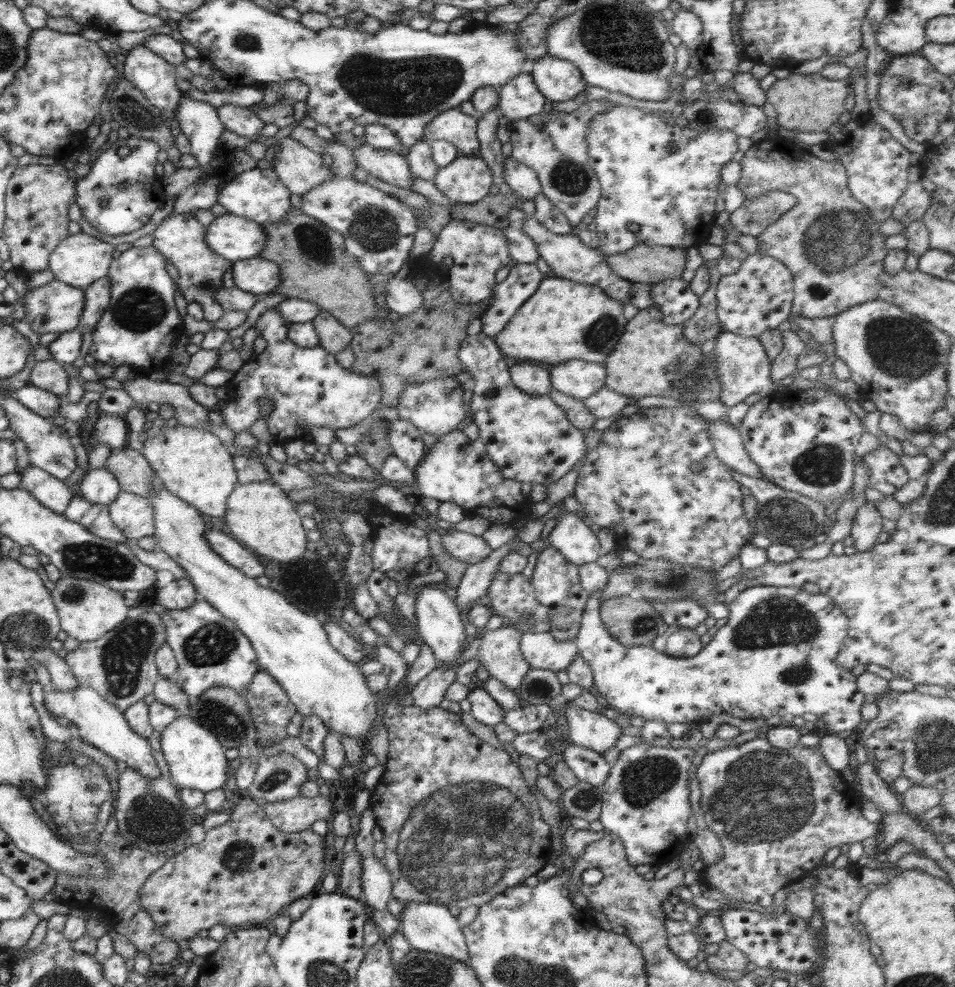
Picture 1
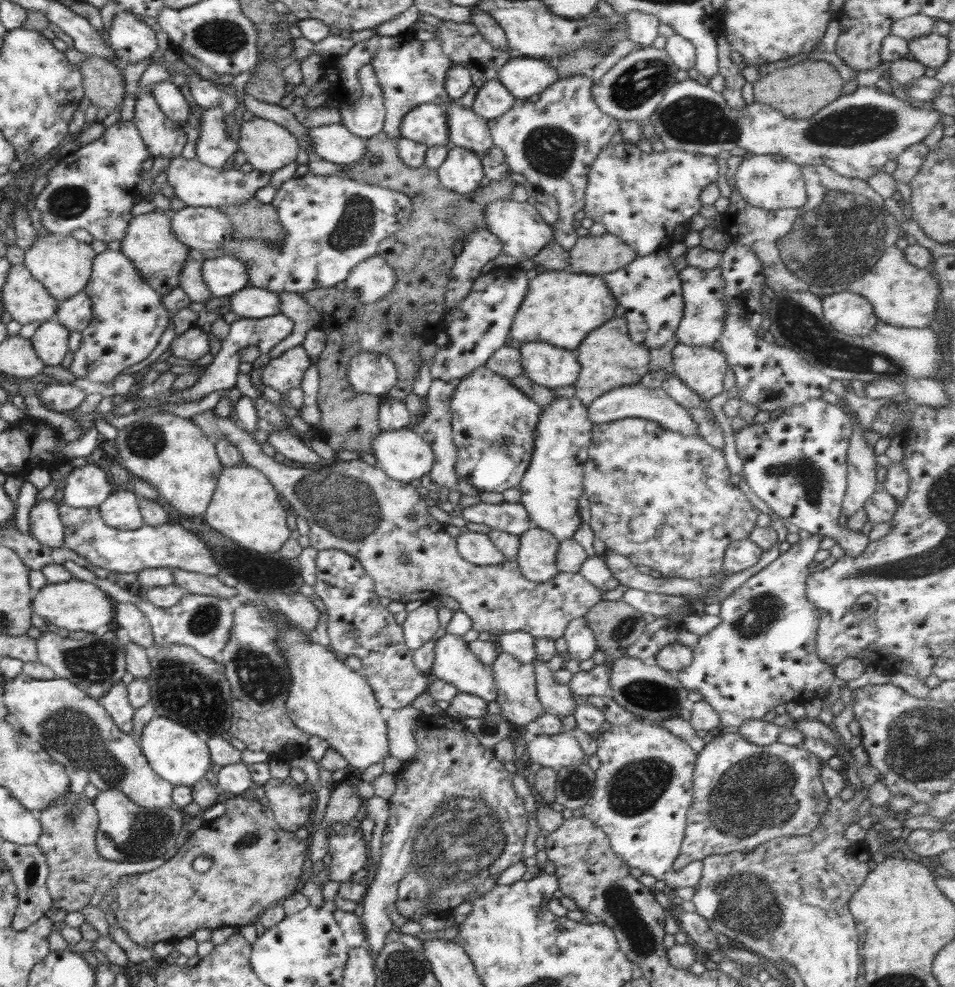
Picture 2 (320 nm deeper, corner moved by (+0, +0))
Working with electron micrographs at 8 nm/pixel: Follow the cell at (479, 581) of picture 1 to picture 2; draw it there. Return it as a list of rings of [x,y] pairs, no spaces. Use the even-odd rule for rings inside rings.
[[[424,602],[413,612],[408,612],[402,624],[404,642],[408,648],[417,651],[436,634],[438,628],[440,628],[440,623],[438,623],[437,610]]]

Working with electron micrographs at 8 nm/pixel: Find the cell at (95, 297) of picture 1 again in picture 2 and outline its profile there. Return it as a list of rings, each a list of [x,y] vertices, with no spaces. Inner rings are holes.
[[[84,291],[58,302],[54,320],[69,332],[82,332],[92,320],[91,302]]]

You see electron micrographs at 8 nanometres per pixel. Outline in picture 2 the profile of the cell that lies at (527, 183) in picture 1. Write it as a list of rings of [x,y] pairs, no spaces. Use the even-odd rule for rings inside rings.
[[[457,100],[446,106],[449,139],[454,147],[467,148],[480,158],[487,155],[487,150],[494,145],[490,136],[488,120],[460,105]]]

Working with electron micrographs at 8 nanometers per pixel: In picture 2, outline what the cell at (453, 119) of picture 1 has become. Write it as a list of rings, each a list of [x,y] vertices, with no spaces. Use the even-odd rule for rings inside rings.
[[[434,103],[419,104],[412,108],[402,124],[402,137],[425,144],[427,147],[444,146],[452,148],[448,132],[448,117],[443,105]]]

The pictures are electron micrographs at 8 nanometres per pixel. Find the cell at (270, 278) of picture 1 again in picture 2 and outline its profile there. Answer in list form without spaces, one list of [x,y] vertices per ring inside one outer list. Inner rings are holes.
[[[222,256],[214,260],[204,260],[201,265],[202,278],[212,297],[230,296],[250,286],[247,266],[236,258]]]

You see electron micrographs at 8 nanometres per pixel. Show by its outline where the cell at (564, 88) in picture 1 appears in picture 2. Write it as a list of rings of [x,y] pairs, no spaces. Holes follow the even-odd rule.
[[[520,55],[502,65],[497,79],[516,99],[528,99],[554,84],[558,73],[546,60]]]

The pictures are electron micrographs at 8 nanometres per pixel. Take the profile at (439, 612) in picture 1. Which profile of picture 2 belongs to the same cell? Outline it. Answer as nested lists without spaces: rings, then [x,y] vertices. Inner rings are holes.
[[[449,632],[444,633],[435,644],[435,657],[429,672],[431,678],[445,680],[453,684],[459,692],[480,697],[483,701],[497,700],[497,688],[493,677],[493,668],[484,664],[467,645],[462,636],[456,636]]]

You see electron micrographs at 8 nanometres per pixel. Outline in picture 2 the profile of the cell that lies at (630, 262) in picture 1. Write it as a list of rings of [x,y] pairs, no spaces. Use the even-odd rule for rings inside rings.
[[[607,232],[600,236],[581,236],[568,254],[573,273],[601,276],[620,270],[638,258],[633,248]]]

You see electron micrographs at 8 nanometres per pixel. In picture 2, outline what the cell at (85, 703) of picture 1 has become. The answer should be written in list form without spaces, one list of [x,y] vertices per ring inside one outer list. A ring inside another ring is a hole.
[[[22,673],[13,679],[5,679],[3,687],[3,701],[8,712],[15,716],[30,739],[40,742],[41,748],[44,748],[54,762],[61,764],[66,770],[83,768],[88,772],[89,782],[94,784],[99,792],[111,789],[121,790],[132,802],[146,808],[173,806],[171,794],[175,785],[152,770],[139,742],[132,738],[130,733],[121,731],[114,724],[110,714],[97,699],[88,696],[87,692],[80,690],[69,680],[61,678],[37,680]]]

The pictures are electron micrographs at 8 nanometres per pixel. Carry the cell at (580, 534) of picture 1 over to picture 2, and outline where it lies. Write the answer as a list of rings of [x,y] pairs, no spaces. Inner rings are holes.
[[[558,397],[542,409],[533,434],[533,450],[530,466],[524,474],[518,489],[522,493],[520,505],[528,511],[532,523],[537,528],[550,532],[559,542],[574,539],[580,528],[578,498],[584,493],[584,464],[588,460],[587,448],[591,443],[593,422],[587,417],[587,408],[578,397]]]

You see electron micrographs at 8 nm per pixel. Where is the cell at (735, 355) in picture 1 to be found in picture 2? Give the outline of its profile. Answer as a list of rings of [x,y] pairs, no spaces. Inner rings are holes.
[[[678,343],[671,353],[673,374],[695,394],[708,400],[724,390],[722,381],[729,366],[719,346],[688,346]]]

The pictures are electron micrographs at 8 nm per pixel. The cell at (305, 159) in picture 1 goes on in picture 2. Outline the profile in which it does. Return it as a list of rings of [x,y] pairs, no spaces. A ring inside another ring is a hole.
[[[259,117],[248,122],[239,119],[236,128],[240,131],[237,145],[253,169],[273,173],[296,161],[298,139],[286,128]]]

